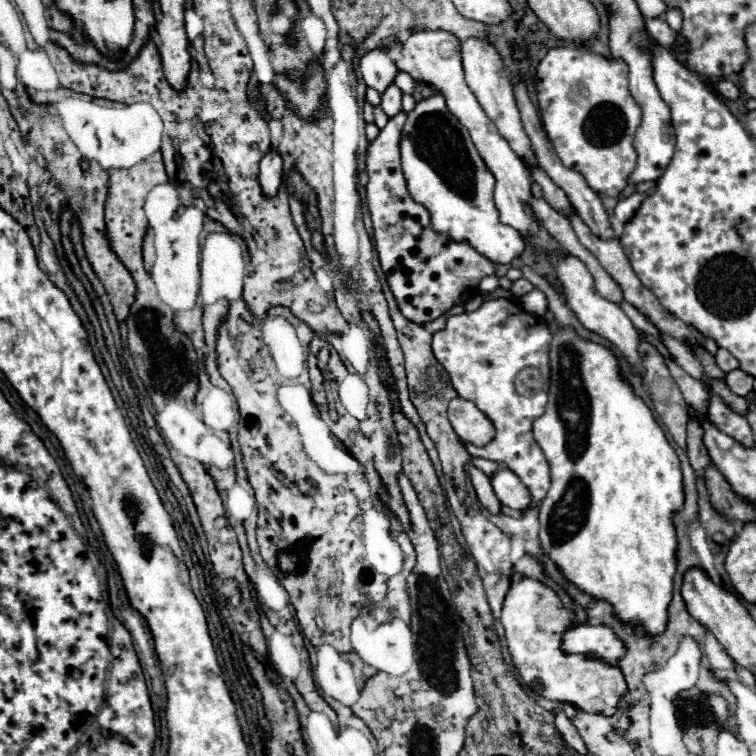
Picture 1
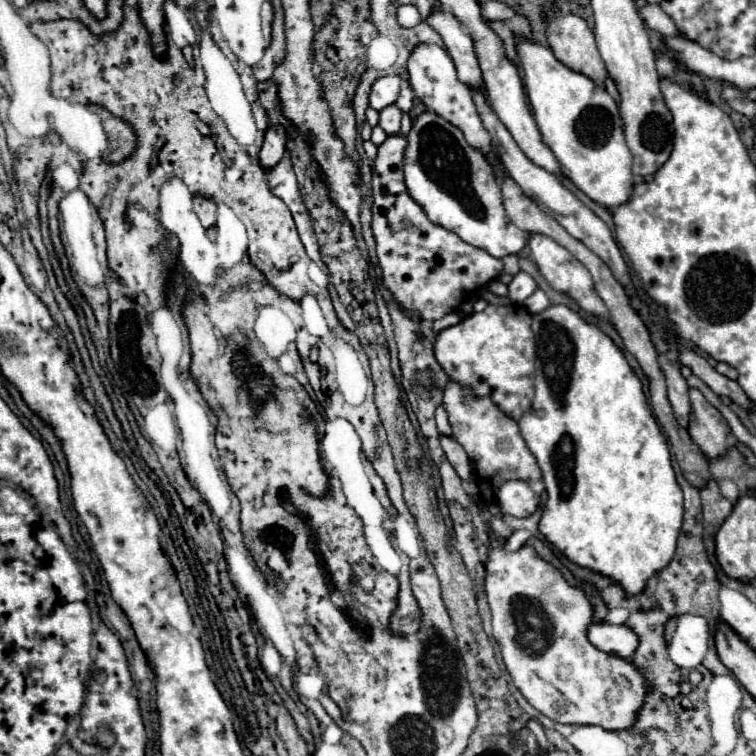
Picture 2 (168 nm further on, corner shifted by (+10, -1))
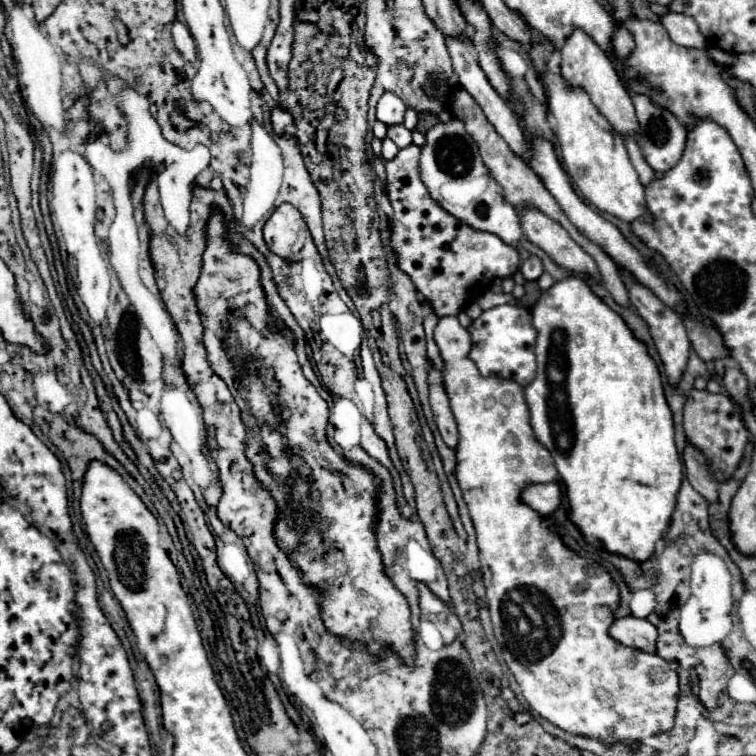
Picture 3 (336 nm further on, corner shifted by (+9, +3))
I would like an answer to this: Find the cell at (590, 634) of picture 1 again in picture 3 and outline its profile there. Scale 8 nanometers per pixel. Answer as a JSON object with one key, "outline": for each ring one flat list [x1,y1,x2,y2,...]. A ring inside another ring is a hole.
{"outline":[[637,617,615,619,613,625,609,627,609,635,621,645,647,651,647,653,655,651,657,631,647,619,637,619]]}

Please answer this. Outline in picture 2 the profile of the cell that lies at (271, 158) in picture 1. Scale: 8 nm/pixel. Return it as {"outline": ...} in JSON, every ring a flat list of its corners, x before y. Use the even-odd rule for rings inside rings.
{"outline":[[274,125,266,129,264,145,260,151,260,163,262,167,274,167,286,151,286,131,282,125]]}

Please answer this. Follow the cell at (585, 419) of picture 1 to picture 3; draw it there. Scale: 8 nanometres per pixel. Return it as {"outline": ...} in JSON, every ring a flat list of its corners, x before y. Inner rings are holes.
{"outline":[[581,277,563,279,539,297,537,305,533,307,533,327,537,329,537,345,535,345,537,377,531,385,527,385,525,401,529,405,529,415,531,415,529,423,531,423,533,435,535,435,537,443,541,443,551,453,555,467,557,467,557,473,565,485,565,497,569,503,567,515,573,521,573,525,581,531,581,535,587,543,593,545,593,543,601,541,609,553,617,553,627,559,635,559,637,563,643,563,655,553,657,543,663,539,665,531,671,525,671,515,675,511,677,493,679,493,679,487,683,481,683,465,681,465,677,447,673,443,673,417,671,417,671,411,669,411,665,395,663,395,659,369,657,369,655,361,647,355,645,345,633,337,633,333,627,329,623,319,615,311,611,311,601,299,597,299,591,293,589,285]]}

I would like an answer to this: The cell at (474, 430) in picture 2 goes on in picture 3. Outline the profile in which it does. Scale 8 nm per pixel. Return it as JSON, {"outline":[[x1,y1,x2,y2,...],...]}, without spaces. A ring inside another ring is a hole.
{"outline":[[457,317,439,319,435,327,435,341,445,361,443,383,459,427,455,475,477,531,481,573,487,589,487,607,495,637,503,651,503,659,515,675,523,697,541,717,549,719,567,733,595,737,607,745,615,741,625,741,631,745,641,737,669,731,679,697,679,683,673,665,659,655,623,647,607,635,607,627,613,623,613,611,617,609,619,599,619,591,609,573,597,563,577,557,553,531,541,527,543,517,537,511,519,501,525,485,549,483,557,479,551,453,535,443,527,419,523,387,519,387,515,381,505,381,495,375,483,377,479,373,477,365,467,359,471,337,467,329,459,325]]}

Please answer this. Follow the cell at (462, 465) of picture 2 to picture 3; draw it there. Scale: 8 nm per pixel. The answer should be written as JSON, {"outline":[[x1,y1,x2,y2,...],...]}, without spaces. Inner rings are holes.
{"outline":[[429,365,429,385,431,385,429,401,431,401,431,411,433,411,433,417,435,417,437,429,443,437,445,445,455,451,457,443,459,443,457,423,453,419,453,413,451,413,451,407,449,407,449,401,447,401,443,383,441,383,441,373,435,371,431,365]]}

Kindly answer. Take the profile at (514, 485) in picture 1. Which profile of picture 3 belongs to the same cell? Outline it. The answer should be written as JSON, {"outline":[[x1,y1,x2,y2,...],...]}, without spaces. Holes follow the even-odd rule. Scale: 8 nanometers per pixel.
{"outline":[[531,483,521,491,521,501,547,517,561,503,561,489,557,483]]}

